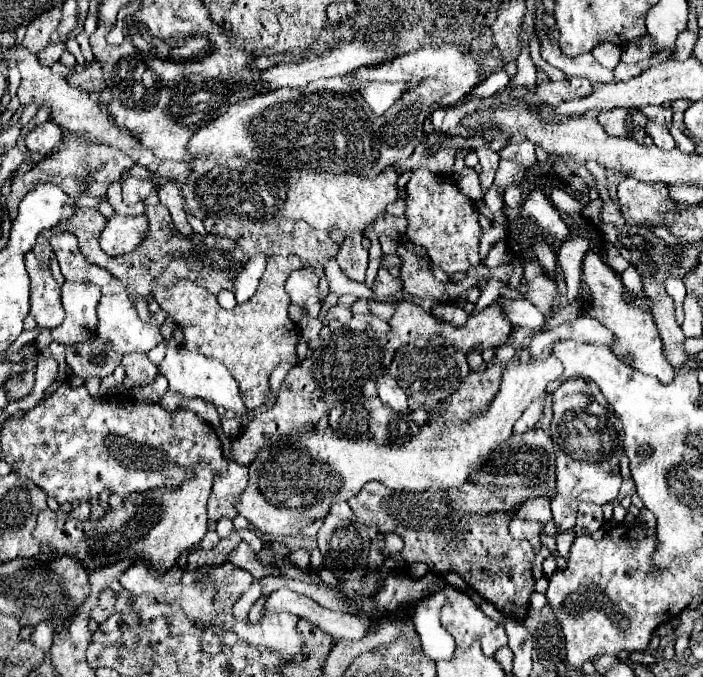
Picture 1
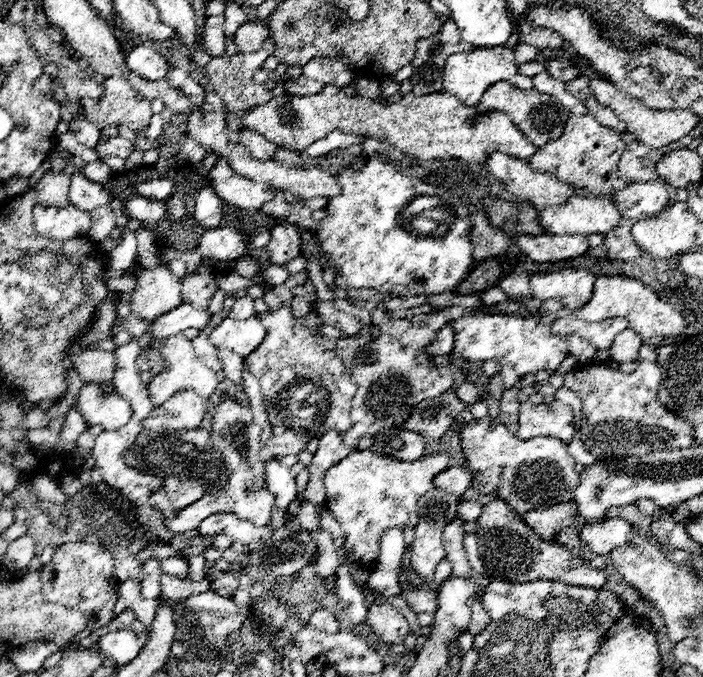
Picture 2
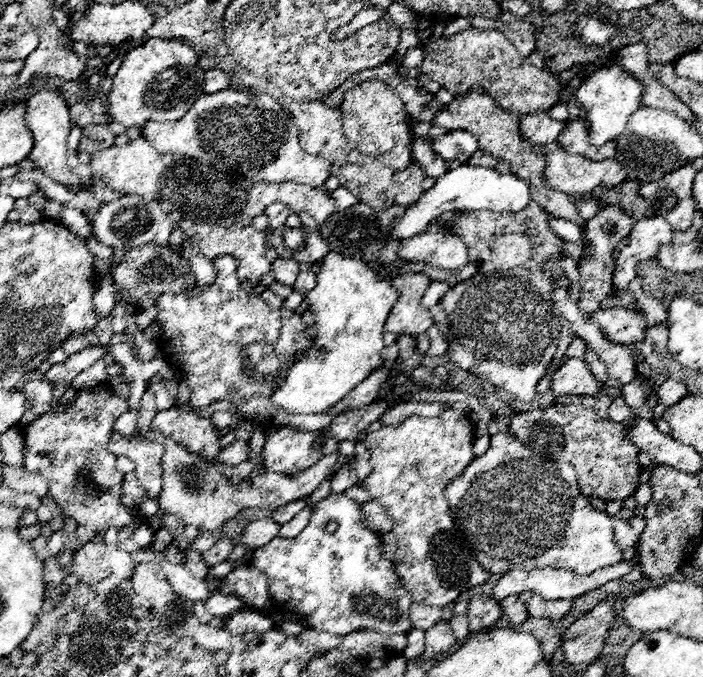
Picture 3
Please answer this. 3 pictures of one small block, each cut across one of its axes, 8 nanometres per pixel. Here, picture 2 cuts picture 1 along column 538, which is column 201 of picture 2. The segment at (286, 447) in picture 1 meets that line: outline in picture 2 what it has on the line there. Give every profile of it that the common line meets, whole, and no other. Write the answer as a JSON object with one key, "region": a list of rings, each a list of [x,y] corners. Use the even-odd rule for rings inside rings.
{"region":[[[176,334],[172,338],[166,338],[160,346],[160,356],[162,356],[162,372],[148,382],[150,400],[154,406],[160,406],[160,402],[166,402],[176,390],[192,388],[202,398],[208,398],[216,390],[216,384],[218,384],[216,372],[206,368],[206,364],[202,360],[198,360],[198,356],[192,350],[192,342],[186,340],[184,334]]]}

